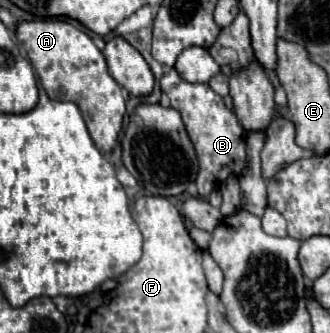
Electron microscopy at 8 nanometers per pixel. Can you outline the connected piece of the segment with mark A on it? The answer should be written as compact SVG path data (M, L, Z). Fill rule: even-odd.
M50 18L50 20L18 22L16 38L18 44L26 50L26 56L32 62L36 74L40 70L38 78L46 94L52 100L72 100L80 108L80 112L84 112L84 120L88 124L88 132L94 144L102 152L110 152L122 128L126 100L116 80L108 76L104 56L94 46L90 36L80 28L76 28L74 24L70 24L68 20Z

